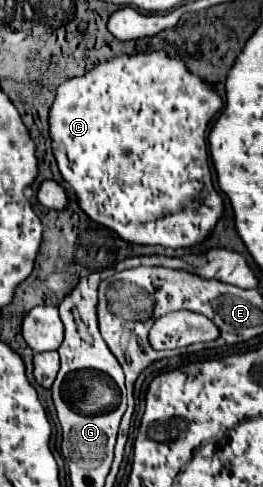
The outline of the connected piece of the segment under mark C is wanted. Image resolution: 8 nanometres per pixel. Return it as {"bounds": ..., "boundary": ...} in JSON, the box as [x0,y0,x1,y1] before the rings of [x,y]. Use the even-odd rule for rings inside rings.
{"bounds":[50,52,224,246],"boundary":[[[150,52],[150,54],[136,54],[136,56],[120,56],[112,58],[104,64],[98,64],[94,70],[86,72],[80,78],[66,80],[60,84],[56,100],[50,108],[50,136],[52,136],[52,150],[60,168],[62,178],[68,182],[72,192],[78,196],[80,208],[96,222],[108,226],[114,230],[122,240],[134,242],[134,244],[150,244],[150,246],[192,246],[200,240],[204,240],[218,218],[224,212],[224,202],[218,196],[218,192],[212,186],[210,166],[208,166],[208,148],[206,148],[206,128],[208,122],[214,118],[214,114],[222,108],[222,98],[198,76],[190,74],[184,66],[184,62],[168,58],[166,52]]]}

